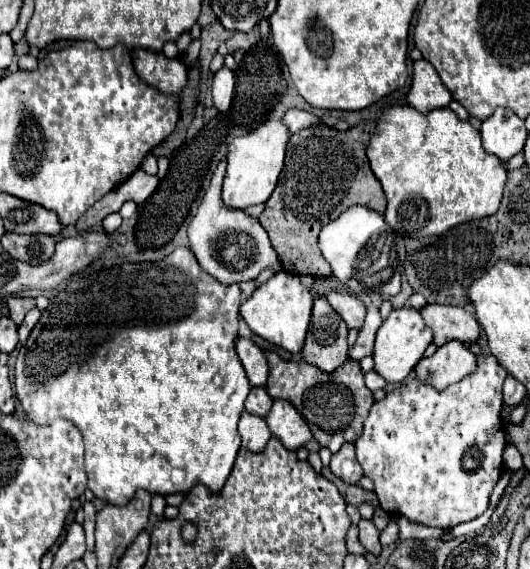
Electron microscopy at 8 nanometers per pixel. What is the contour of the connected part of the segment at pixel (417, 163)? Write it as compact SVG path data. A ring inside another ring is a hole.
M397 105L387 109L379 123L377 131L367 145L367 159L371 171L383 185L387 197L387 211L385 221L403 237L421 239L431 235L443 235L455 225L483 219L497 213L507 171L499 157L489 155L481 147L481 135L469 121L459 119L449 107L437 109L429 115L419 113L409 105Z

